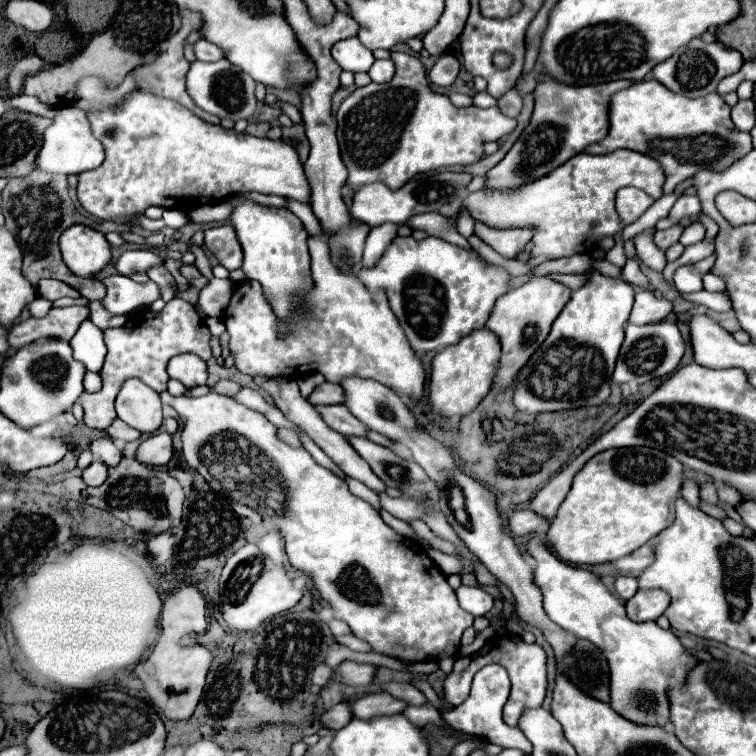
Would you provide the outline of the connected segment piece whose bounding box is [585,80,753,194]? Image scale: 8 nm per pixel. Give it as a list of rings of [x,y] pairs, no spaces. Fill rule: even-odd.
[[[641,80],[633,82],[627,90],[613,94],[613,110],[611,110],[611,128],[609,134],[585,148],[589,154],[609,154],[619,148],[637,150],[655,158],[665,172],[663,194],[671,194],[677,184],[699,172],[701,168],[709,168],[715,172],[723,172],[733,162],[747,156],[751,146],[749,132],[737,132],[733,128],[729,106],[719,94],[709,94],[697,100],[689,100],[687,96],[677,96],[669,92],[657,80]]]

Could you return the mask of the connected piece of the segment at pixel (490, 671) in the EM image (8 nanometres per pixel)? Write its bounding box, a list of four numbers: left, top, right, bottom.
[443,666,533,754]

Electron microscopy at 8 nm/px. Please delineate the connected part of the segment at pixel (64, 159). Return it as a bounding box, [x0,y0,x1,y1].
[35,106,105,174]

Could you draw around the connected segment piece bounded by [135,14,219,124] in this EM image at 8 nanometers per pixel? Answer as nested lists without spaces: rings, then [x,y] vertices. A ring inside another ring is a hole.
[[[183,14],[181,18],[183,18],[183,26],[181,26],[181,30],[179,30],[175,36],[171,36],[167,52],[163,52],[155,62],[145,64],[145,66],[139,66],[139,68],[135,70],[137,88],[139,88],[139,90],[145,90],[145,92],[159,94],[159,96],[165,96],[165,98],[173,98],[173,100],[181,102],[183,106],[187,106],[193,114],[197,114],[197,116],[203,118],[205,122],[209,122],[209,124],[219,124],[219,116],[213,116],[213,114],[209,114],[209,112],[201,112],[201,108],[197,108],[197,104],[193,104],[191,96],[185,92],[185,74],[187,74],[187,70],[189,70],[189,62],[183,58],[183,42],[185,42],[185,38],[187,38],[189,32],[193,32],[193,30],[199,28],[199,26],[197,26],[199,20],[197,20],[197,16],[193,16],[193,14]]]

